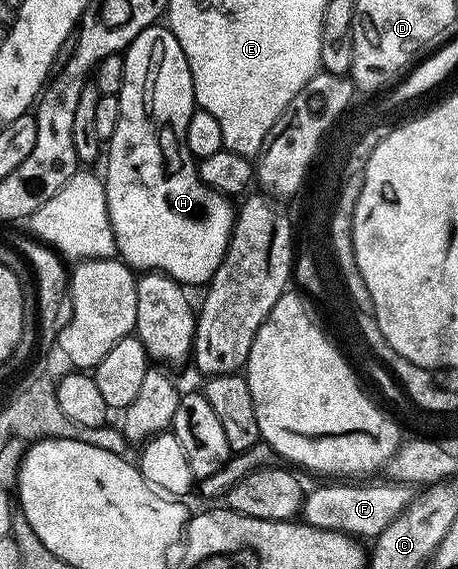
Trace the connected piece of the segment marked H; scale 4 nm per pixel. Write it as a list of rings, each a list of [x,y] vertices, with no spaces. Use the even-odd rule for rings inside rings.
[[[155,26],[145,28],[126,47],[122,61],[124,82],[117,94],[120,122],[116,122],[116,134],[112,134],[104,152],[106,201],[118,256],[135,270],[165,272],[183,286],[205,286],[228,250],[236,208],[231,197],[212,190],[198,177],[198,165],[186,145],[188,118],[196,111],[194,83],[186,55],[169,27]]]

